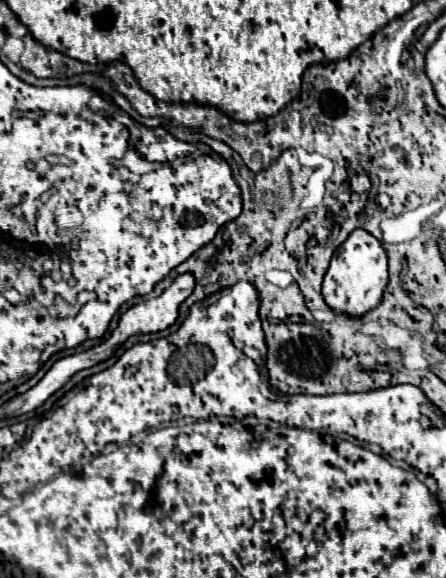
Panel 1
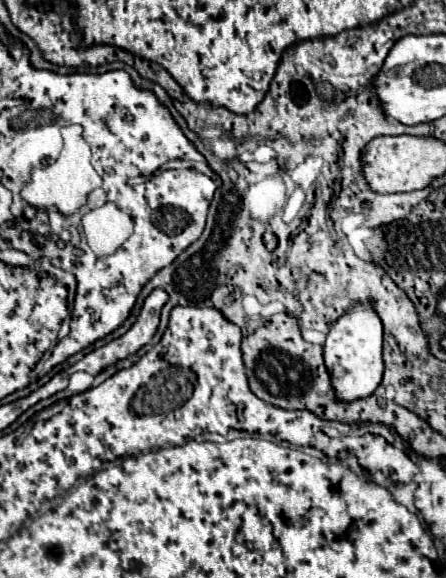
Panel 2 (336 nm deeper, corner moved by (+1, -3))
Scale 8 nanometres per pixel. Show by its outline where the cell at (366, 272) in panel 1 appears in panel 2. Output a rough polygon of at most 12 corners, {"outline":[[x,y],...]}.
{"outline":[[369,303],[325,341],[335,397],[367,399],[383,379],[383,325]]}

